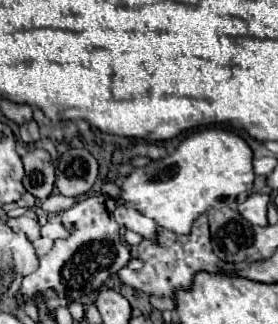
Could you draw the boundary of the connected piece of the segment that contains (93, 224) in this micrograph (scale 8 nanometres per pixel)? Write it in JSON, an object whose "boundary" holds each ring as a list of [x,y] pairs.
{"boundary":[[[76,202],[60,216],[62,220],[70,220],[74,224],[74,232],[66,240],[56,240],[54,248],[44,258],[40,258],[40,266],[22,280],[20,294],[24,298],[52,288],[58,294],[78,300],[80,296],[102,288],[104,282],[130,260],[128,244],[120,242],[120,226],[111,212],[104,214],[104,208],[78,208]]]}

